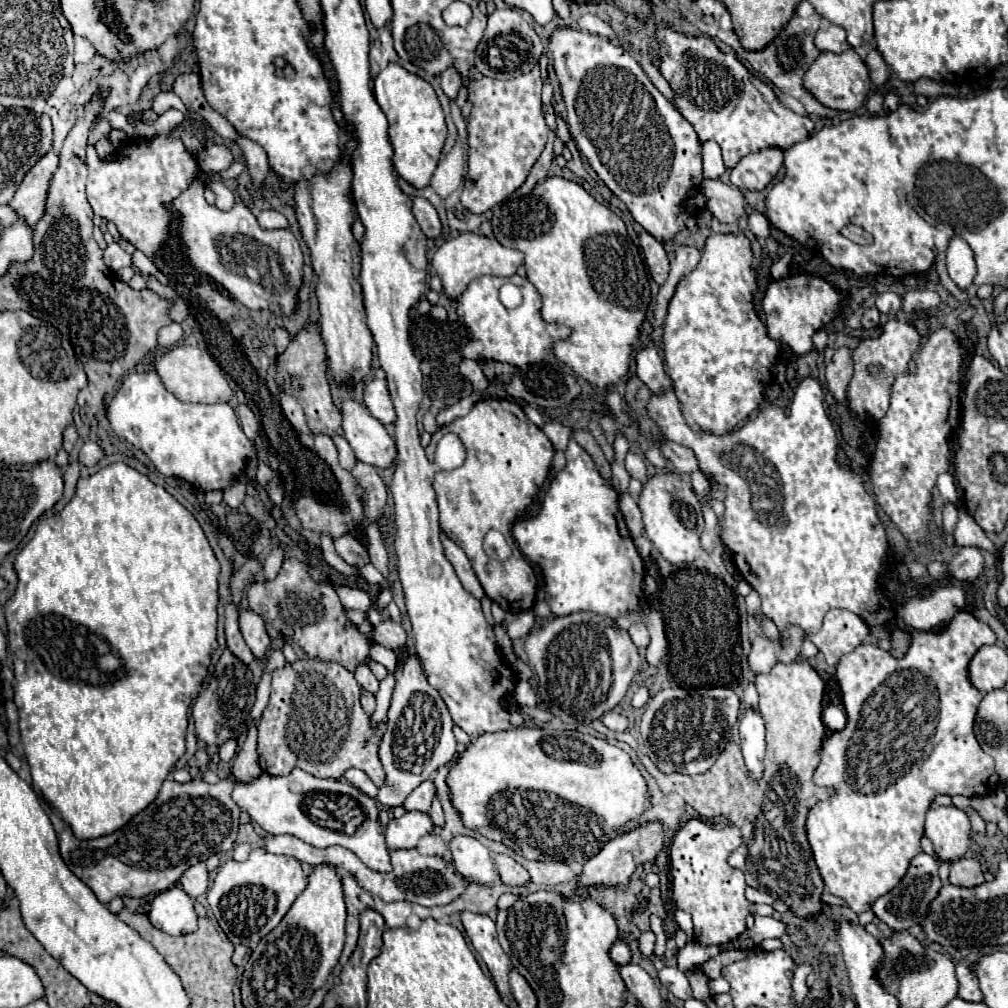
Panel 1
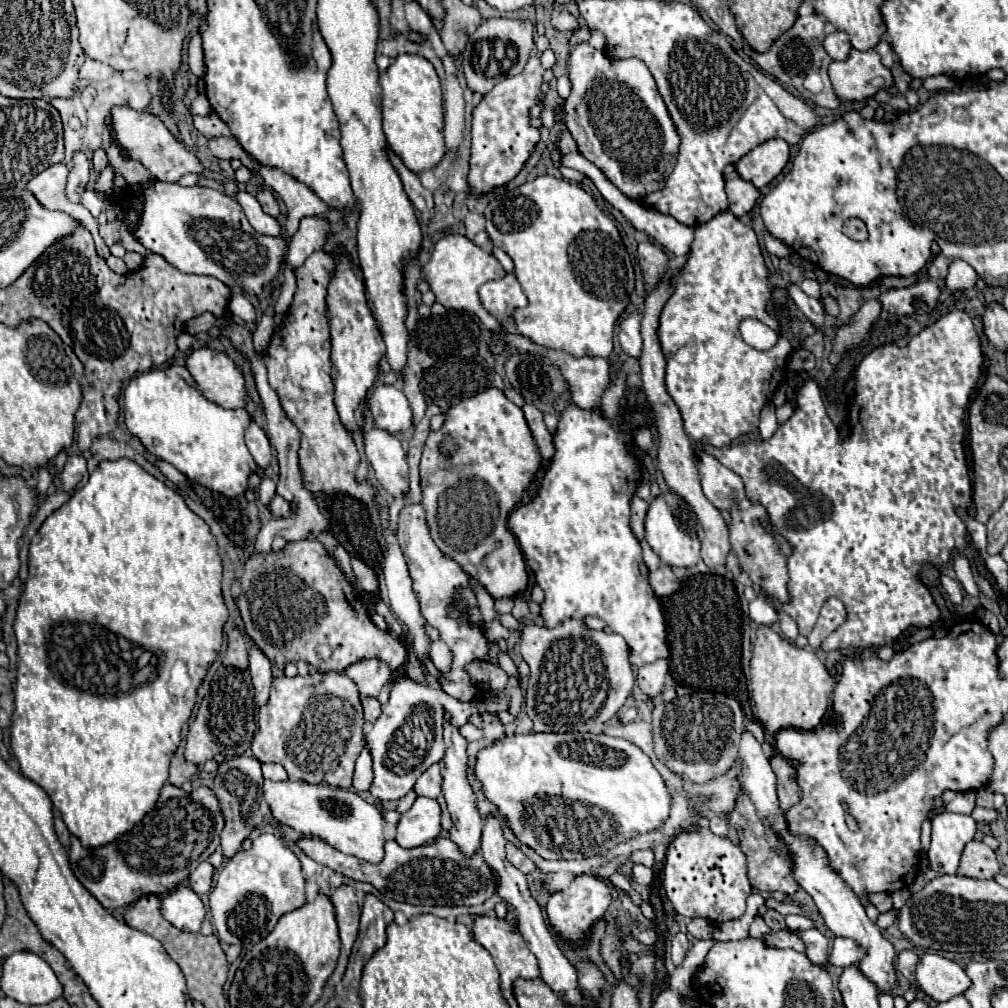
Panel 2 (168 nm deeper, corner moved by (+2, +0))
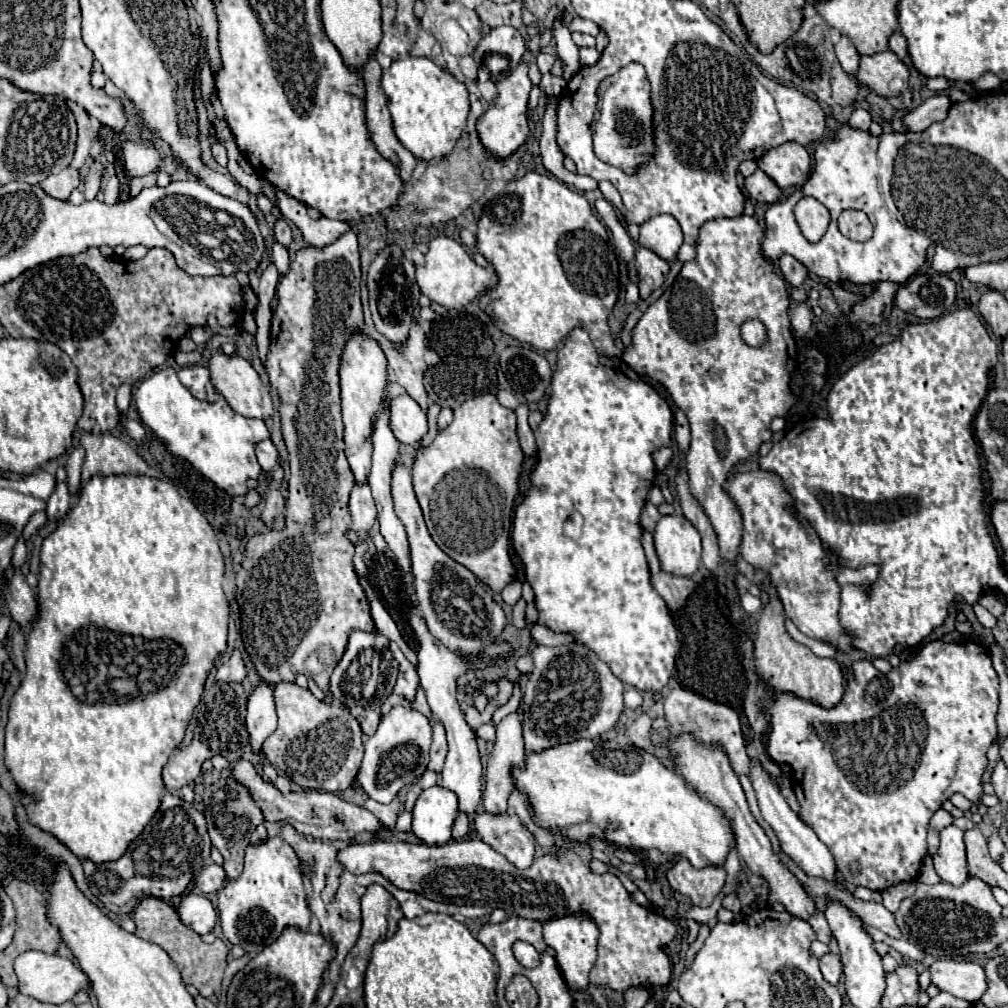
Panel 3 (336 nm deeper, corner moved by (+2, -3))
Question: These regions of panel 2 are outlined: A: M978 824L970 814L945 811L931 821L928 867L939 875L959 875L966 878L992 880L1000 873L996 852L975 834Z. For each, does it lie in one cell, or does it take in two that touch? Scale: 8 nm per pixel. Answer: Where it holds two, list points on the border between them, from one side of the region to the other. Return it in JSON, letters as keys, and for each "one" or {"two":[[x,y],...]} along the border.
{"A":{"two":[[977,837],[973,838],[960,853],[956,874]]}}

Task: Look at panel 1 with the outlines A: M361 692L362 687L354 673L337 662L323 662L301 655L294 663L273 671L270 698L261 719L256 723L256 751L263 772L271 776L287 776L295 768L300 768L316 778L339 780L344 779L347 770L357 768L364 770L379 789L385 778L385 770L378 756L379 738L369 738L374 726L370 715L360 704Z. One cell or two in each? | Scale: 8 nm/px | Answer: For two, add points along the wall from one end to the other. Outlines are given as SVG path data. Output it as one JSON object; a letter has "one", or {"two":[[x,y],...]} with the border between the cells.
{"A":"one"}

